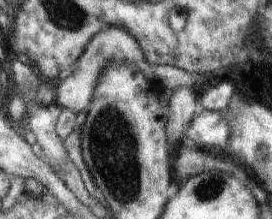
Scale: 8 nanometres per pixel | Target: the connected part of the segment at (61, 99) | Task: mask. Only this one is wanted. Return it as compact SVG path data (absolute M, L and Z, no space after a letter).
M103 28L85 46L85 52L77 60L77 66L73 66L75 74L71 78L65 78L65 80L57 82L57 86L55 86L57 100L55 102L59 102L63 108L73 108L83 116L85 110L89 108L91 100L93 100L95 86L99 84L101 74L111 66L131 66L137 72L141 72L145 78L149 78L151 82L159 82L159 84L163 84L165 88L171 88L171 90L175 90L177 86L191 86L193 88L195 82L203 82L203 78L205 78L205 76L199 76L199 74L191 74L187 70L179 70L175 66L153 66L145 60L145 54L141 52L141 46L139 46L137 38L133 38L127 30L123 30L123 28Z

